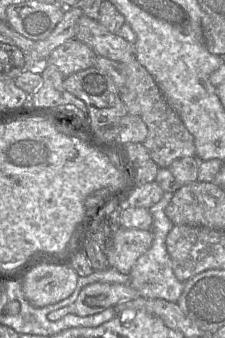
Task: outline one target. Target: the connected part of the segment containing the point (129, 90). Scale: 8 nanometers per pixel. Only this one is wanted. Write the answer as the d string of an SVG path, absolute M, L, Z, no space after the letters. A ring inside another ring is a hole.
M137 59L123 63L126 83L120 88L120 97L129 115L139 116L148 128L148 135L142 143L148 150L150 160L159 168L169 168L177 159L196 156L193 136L185 127L177 112L169 105L151 74Z

